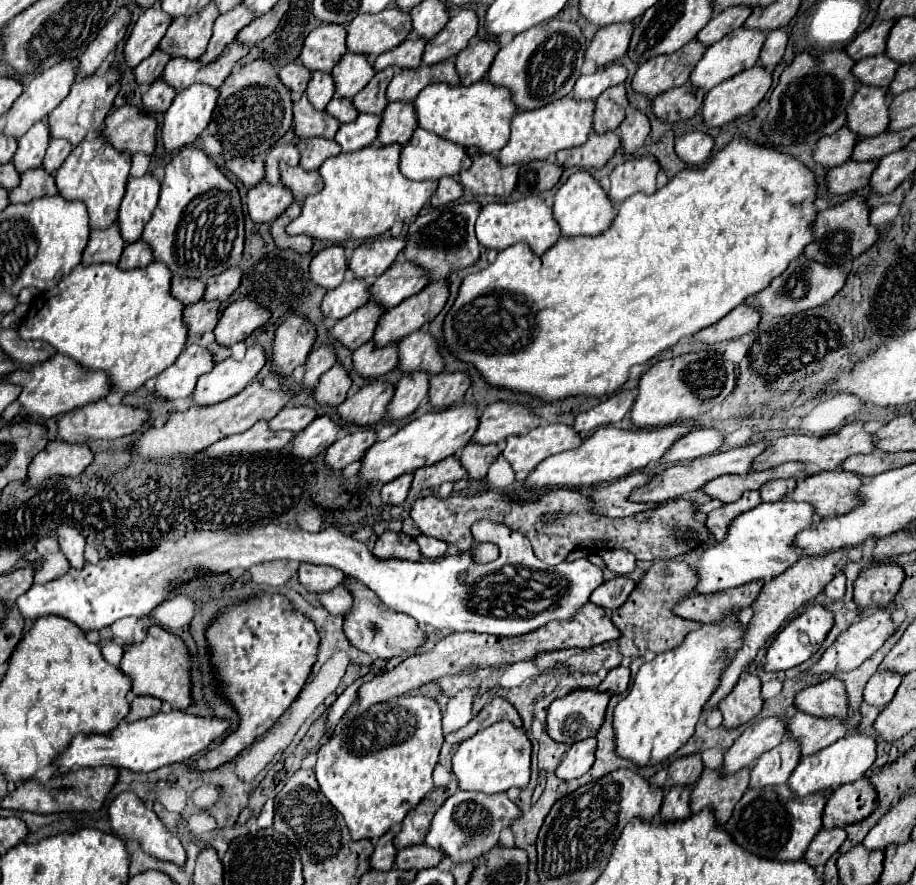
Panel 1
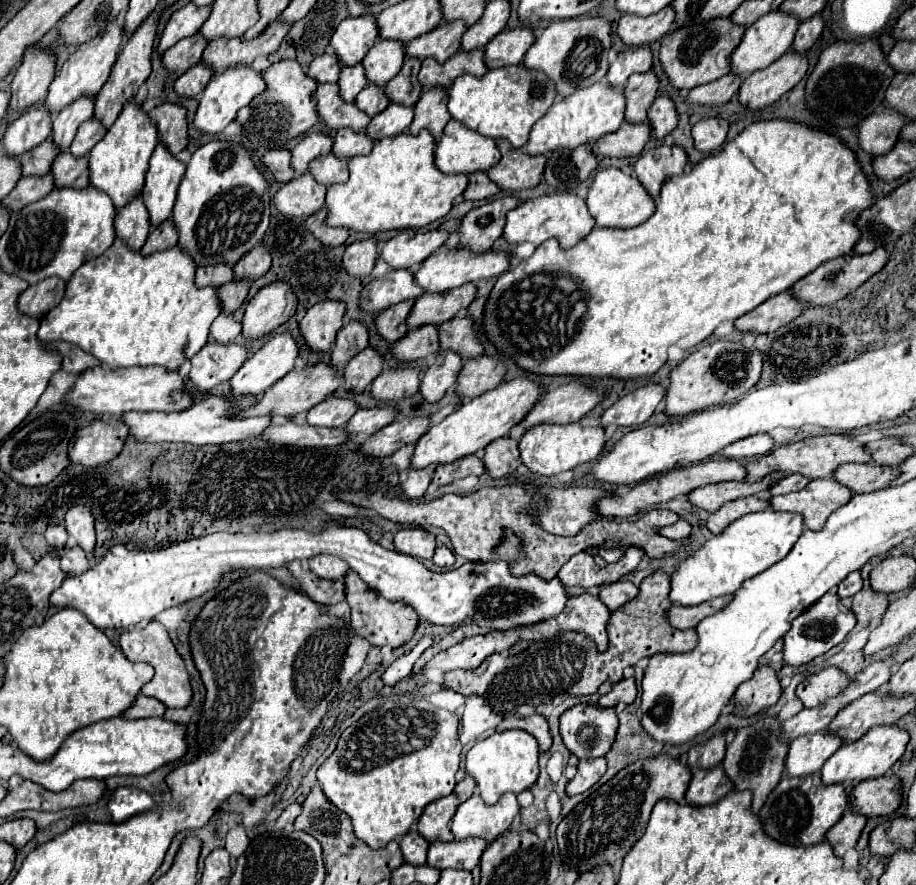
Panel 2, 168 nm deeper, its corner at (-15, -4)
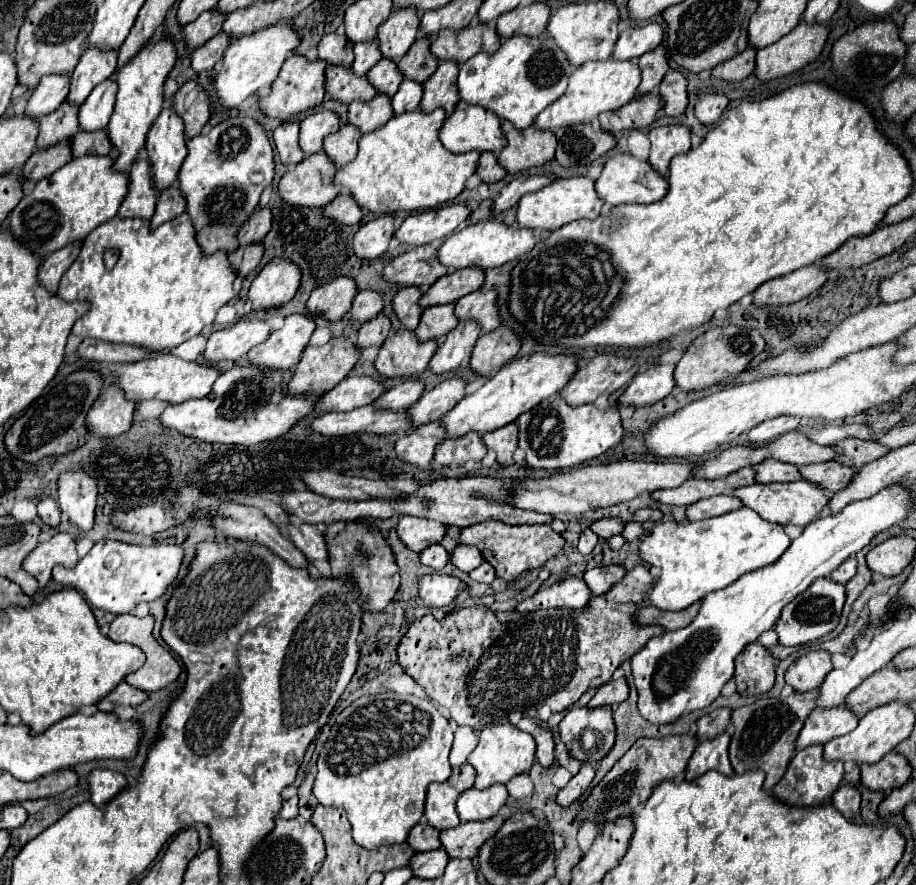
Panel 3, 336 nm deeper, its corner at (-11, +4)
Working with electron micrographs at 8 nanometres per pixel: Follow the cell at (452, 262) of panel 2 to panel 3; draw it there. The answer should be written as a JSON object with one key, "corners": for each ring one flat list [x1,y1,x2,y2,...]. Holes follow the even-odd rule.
{"corners":[[487,220,481,224,473,224,473,226,455,230,451,236,447,236,443,246,437,252,437,258,447,268,447,272,455,272,455,270,469,268,469,266,487,270,487,268,495,268,505,262,511,262,511,260,519,258,521,254,531,252,533,246,535,246,535,238,533,238,531,230,519,228,519,226,505,226,499,220]]}

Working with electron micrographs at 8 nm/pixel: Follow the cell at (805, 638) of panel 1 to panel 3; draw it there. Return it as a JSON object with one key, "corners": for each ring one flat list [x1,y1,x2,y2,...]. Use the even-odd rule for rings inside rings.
{"corners":[[831,578,817,580,815,584,811,584,811,588,807,588,807,592,803,592,803,596,797,596,791,604,787,604,787,608,783,608,781,618,775,624,779,644,799,646,799,644,817,640,821,636,833,632,839,624,843,604,845,604,845,586,843,584,837,584]]}

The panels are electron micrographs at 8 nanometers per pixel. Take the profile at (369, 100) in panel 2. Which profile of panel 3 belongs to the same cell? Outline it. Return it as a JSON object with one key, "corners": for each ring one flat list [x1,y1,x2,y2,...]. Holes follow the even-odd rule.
{"corners":[[381,58,369,72,367,72,367,80,369,84,377,90,377,94,383,94,383,96,393,96,403,80,403,76,399,76,399,70,397,70,397,64,393,60,387,60,387,58]]}

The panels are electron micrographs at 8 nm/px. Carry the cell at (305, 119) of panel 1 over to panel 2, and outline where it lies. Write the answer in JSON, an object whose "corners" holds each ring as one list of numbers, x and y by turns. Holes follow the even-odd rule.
{"corners":[[319,84,317,88,317,110,323,118,325,126,331,130,339,128,353,128,353,130,365,130,371,122,371,116,367,116,363,110,355,108,355,104,345,104,339,96,339,84]]}

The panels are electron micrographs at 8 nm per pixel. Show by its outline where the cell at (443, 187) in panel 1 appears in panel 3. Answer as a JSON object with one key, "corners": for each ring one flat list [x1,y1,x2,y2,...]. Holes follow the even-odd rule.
{"corners":[[483,152,481,158,479,158,479,164,477,164,477,174,483,182,493,184,493,182,499,182,505,176,505,170,499,168,499,164,497,164,497,160,491,152]]}

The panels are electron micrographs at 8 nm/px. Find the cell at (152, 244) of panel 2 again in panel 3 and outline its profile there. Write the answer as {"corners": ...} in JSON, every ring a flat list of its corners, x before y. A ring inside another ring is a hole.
{"corners":[[173,184,171,188,167,188,167,190,163,190,159,194,157,210,155,210,153,218,151,218,151,228,157,228,157,226,177,218,183,212,185,212,185,200,183,200,179,188]]}

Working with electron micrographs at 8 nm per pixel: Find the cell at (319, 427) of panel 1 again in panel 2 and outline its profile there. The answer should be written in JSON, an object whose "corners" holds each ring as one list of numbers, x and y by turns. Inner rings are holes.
{"corners":[[381,406,381,408,361,408,345,426,351,436,371,436,379,432,383,426,391,424,397,418,399,410,395,406]]}

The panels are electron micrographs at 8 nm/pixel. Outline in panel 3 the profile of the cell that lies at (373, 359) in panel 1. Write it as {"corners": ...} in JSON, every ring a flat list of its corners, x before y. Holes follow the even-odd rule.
{"corners":[[443,304,443,306,431,306,423,310,419,326,415,328,415,336,421,342,427,340,441,340,447,336,459,322,455,320,453,314,453,304]]}

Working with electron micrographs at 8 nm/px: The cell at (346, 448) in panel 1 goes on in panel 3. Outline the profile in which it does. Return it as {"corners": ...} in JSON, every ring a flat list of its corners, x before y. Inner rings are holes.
{"corners":[[449,378,439,386,435,386,433,390,423,392,423,396,407,410,407,414,411,416,409,420,413,426,435,422,445,412,449,412,455,406,455,402,459,402,459,398,463,396,465,396,465,380]]}

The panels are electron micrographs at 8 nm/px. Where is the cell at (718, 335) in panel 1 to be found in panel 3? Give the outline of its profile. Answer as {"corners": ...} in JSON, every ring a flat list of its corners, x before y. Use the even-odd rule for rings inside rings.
{"corners":[[811,264,799,272,791,272,791,276,781,276,779,280,769,280,763,284,759,292,753,292,753,304,759,308,793,304,813,294,825,280,827,272,817,264]]}

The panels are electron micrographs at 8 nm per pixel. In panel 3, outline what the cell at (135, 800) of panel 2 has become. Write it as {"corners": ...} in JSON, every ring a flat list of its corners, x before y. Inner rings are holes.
{"corners":[[93,770,89,774,89,790,91,790,91,802,95,806,103,806,111,802,119,792,127,788,127,780,123,774,113,770]]}

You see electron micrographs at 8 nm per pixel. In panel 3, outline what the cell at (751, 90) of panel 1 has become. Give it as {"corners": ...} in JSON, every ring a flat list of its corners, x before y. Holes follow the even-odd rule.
{"corners":[[799,22,787,36,763,50,757,50,753,74,757,80,769,82,801,70,821,54,827,34,829,28,825,24,807,26,805,22]]}

